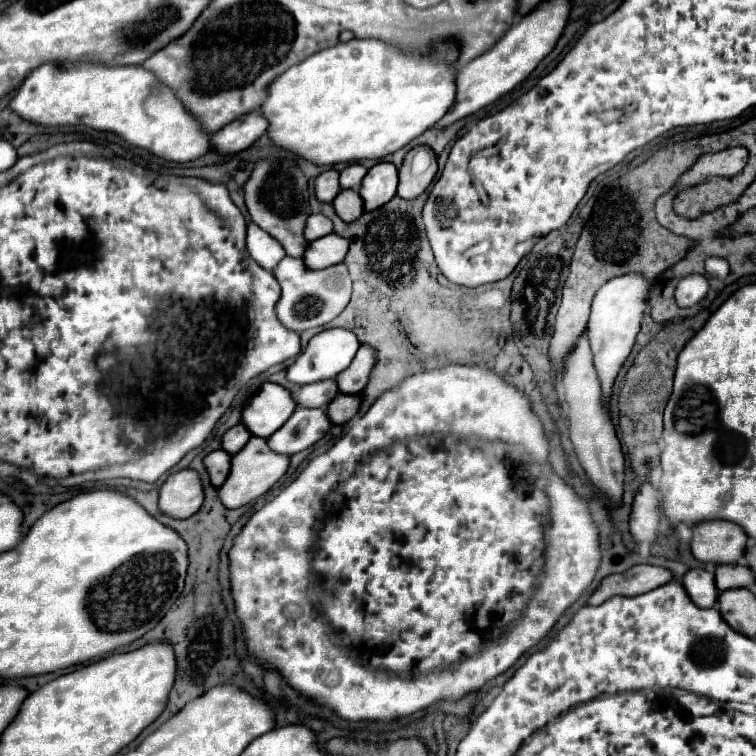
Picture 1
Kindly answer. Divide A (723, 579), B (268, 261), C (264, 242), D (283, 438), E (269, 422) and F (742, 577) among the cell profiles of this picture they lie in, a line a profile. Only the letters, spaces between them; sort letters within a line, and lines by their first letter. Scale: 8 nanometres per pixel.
A F
B C
D
E

